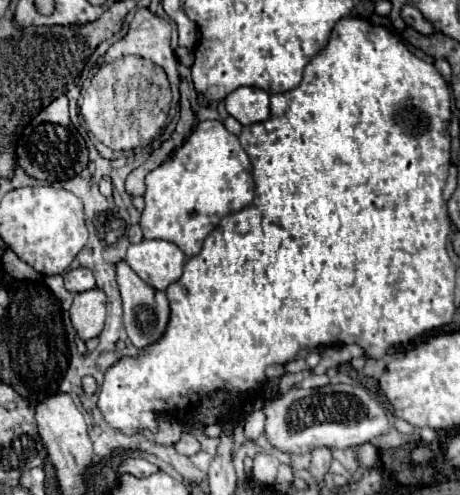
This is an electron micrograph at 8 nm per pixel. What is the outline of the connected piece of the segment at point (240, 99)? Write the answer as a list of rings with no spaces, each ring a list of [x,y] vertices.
[[[238,87],[226,97],[226,111],[242,125],[260,123],[270,117],[270,97],[256,87]]]

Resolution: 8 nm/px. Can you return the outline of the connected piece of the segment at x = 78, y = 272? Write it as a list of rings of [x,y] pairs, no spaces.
[[[84,267],[72,269],[72,271],[64,273],[64,287],[66,287],[70,293],[82,293],[82,291],[94,289],[94,287],[96,287],[94,273],[92,273],[90,269],[84,269]]]

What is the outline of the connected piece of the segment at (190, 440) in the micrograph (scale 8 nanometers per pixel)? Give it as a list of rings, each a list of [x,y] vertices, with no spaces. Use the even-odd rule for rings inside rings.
[[[184,433],[184,435],[180,437],[180,441],[176,443],[176,449],[178,449],[178,453],[192,457],[192,455],[196,455],[196,453],[198,453],[202,447],[200,447],[200,443],[196,441],[196,437],[194,437],[194,435]]]

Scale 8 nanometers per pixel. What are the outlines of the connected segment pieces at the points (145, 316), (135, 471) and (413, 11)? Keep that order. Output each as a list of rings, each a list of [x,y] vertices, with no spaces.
[[[120,261],[116,267],[116,275],[118,275],[118,285],[120,285],[120,293],[122,293],[122,301],[124,301],[124,327],[126,333],[130,337],[130,341],[138,347],[138,349],[146,349],[150,343],[156,343],[164,333],[166,327],[170,323],[170,305],[166,299],[166,293],[156,291],[152,287],[148,287],[132,269],[126,261]]]
[[[128,457],[128,459],[118,467],[118,471],[122,471],[122,473],[132,473],[134,477],[148,477],[148,475],[156,473],[158,467],[152,465],[152,463],[148,463],[148,461],[144,461],[144,459],[132,459],[132,457]]]
[[[404,5],[404,7],[402,7],[402,19],[404,19],[410,27],[414,27],[418,33],[422,33],[422,35],[426,35],[426,37],[434,35],[434,27],[432,27],[432,23],[426,21],[426,19],[422,17],[422,13],[420,13],[416,7],[412,7],[412,5]]]

